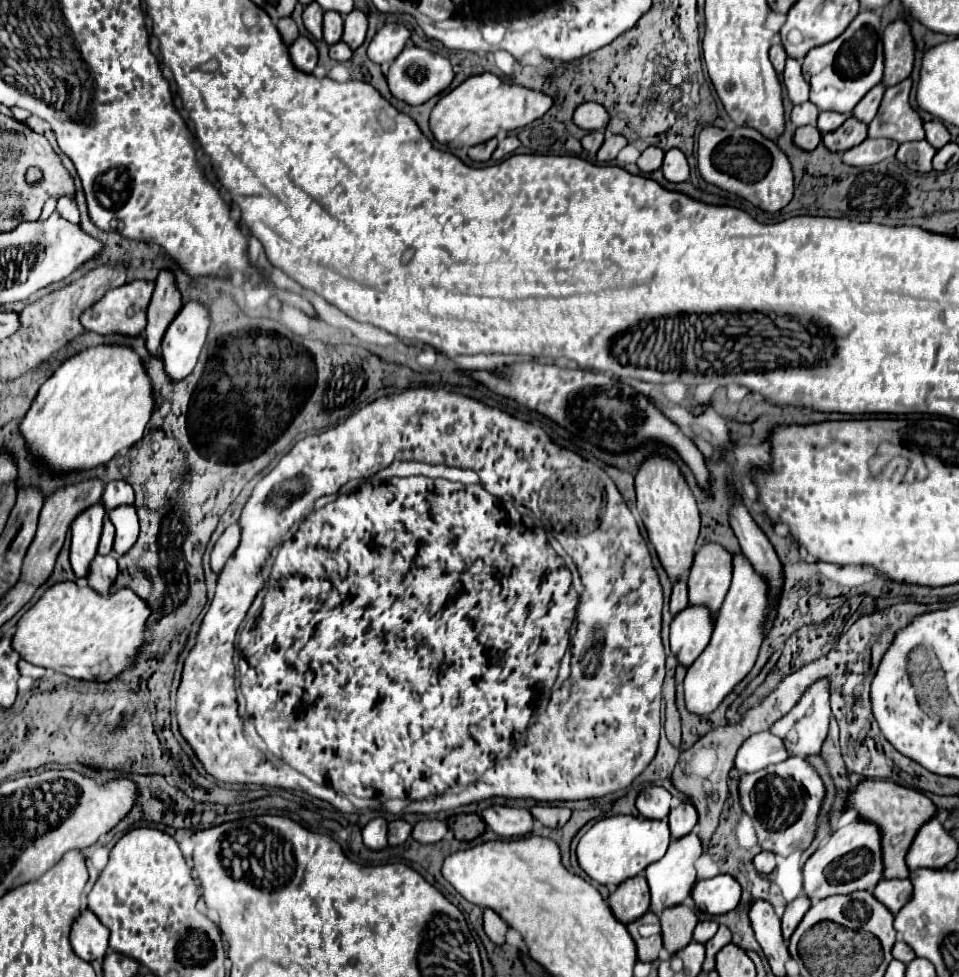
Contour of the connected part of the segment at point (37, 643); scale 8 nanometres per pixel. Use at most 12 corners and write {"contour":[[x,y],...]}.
{"contour":[[62,581],[12,647],[68,677],[108,681],[144,641],[148,605]]}

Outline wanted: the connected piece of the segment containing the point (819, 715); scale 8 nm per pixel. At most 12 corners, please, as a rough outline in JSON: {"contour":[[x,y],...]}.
{"contour":[[814,683],[770,733],[790,757],[818,755],[828,735],[828,683]]}

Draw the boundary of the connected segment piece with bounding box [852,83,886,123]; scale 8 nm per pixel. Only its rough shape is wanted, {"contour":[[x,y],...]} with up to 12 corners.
{"contour":[[878,83],[862,97],[852,117],[870,123],[874,119],[884,89]]}

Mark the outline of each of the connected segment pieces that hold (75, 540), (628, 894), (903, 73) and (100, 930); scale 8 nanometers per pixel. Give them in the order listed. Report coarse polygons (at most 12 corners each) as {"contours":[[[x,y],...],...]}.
{"contours":[[[96,503],[72,523],[70,565],[88,577],[106,509]],[[644,875],[610,895],[610,909],[624,925],[648,913]],[[904,21],[886,27],[882,85],[904,81],[914,41]],[[90,909],[72,923],[70,943],[84,961],[102,959],[108,929]]]}

